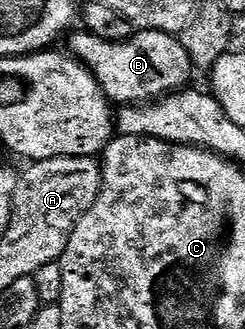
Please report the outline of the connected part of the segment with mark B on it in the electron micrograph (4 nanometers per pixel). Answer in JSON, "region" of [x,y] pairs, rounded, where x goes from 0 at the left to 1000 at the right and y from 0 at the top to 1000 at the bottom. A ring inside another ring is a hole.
{"region":[[[592,85],[527,119],[449,125],[347,91],[306,97],[273,112],[273,155],[384,225],[461,319],[596,316],[771,264],[767,240],[792,222],[792,198],[706,100]]]}

